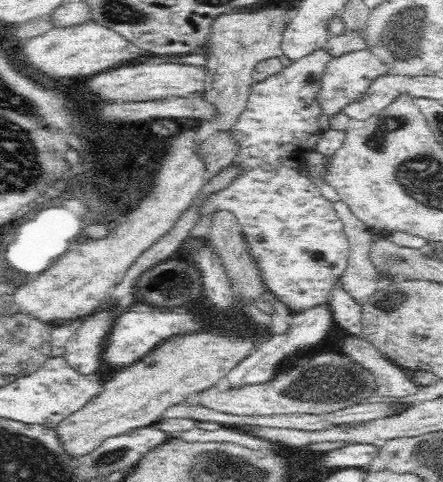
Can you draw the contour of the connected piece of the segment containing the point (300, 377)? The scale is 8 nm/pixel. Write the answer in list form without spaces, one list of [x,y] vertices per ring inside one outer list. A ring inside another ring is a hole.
[[[333,352],[310,355],[310,364],[305,366],[295,366],[289,372],[280,373],[274,376],[272,380],[262,384],[243,384],[240,386],[230,385],[230,388],[218,388],[218,384],[213,384],[204,390],[201,390],[190,402],[196,403],[218,412],[235,415],[259,415],[259,414],[311,414],[319,415],[330,411],[335,411],[346,406],[353,406],[357,403],[363,403],[372,396],[374,378],[368,372],[359,371],[357,364],[353,361],[347,361],[345,355]]]

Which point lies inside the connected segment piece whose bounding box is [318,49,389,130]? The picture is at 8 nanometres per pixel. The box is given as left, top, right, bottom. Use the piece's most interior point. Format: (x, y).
(346, 78)

